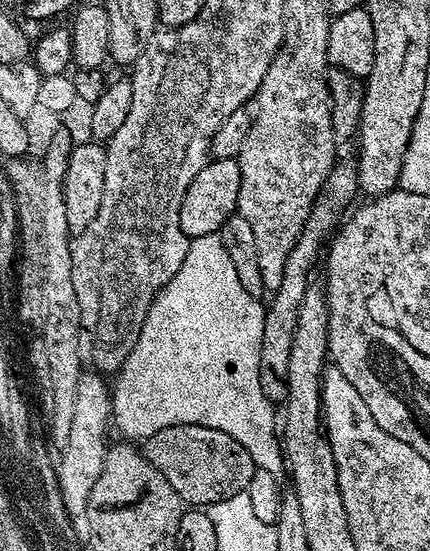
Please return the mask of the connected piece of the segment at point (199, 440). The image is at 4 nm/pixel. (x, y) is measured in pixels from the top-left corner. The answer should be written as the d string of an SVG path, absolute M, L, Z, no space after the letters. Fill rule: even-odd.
M164 427L164 431L156 431L156 435L145 438L143 445L146 446L141 446L140 451L146 461L172 483L172 491L176 491L182 502L190 507L201 506L202 497L207 506L212 506L237 493L245 493L255 471L254 460L232 435L208 427Z

